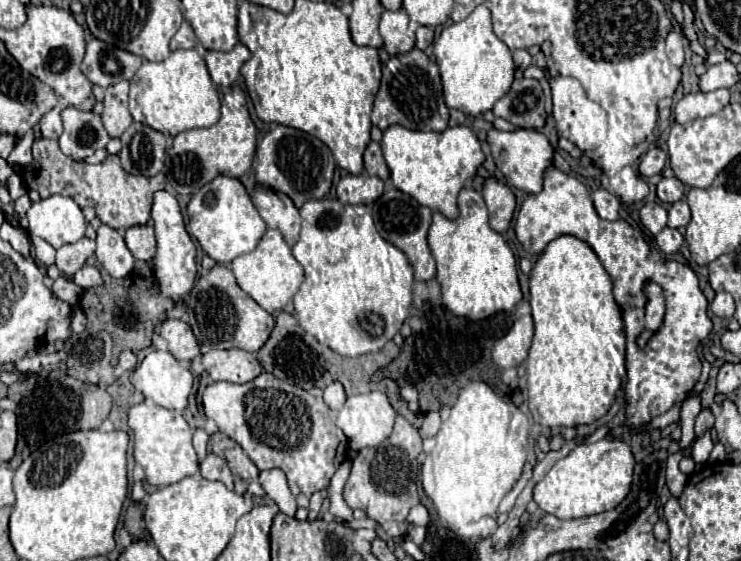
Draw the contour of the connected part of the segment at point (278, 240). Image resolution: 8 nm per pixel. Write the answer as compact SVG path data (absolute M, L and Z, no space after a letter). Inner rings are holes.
M268 229L264 233L260 245L252 253L236 257L230 263L230 269L232 269L240 289L246 291L268 313L282 311L288 305L288 301L296 295L298 287L304 281L302 265L294 259L290 247L286 245L286 241L282 239L282 235L276 229Z

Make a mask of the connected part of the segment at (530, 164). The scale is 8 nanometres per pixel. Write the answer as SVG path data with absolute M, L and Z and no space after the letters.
M490 129L488 131L488 145L492 149L492 157L496 167L504 173L508 185L524 191L524 193L540 193L542 191L542 181L544 181L544 171L552 165L554 159L554 149L546 135L540 131L532 129L516 129L512 133Z

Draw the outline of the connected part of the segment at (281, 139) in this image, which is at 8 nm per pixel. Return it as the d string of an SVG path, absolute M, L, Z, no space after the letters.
M276 125L264 135L254 159L256 183L266 185L266 189L274 189L288 195L296 207L310 199L322 199L332 187L334 169L336 161L330 149L320 139L286 125Z

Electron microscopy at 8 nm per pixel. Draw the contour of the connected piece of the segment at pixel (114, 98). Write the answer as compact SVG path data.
M120 81L106 89L102 123L110 137L120 137L132 123L128 111L128 89L130 89L128 81Z

